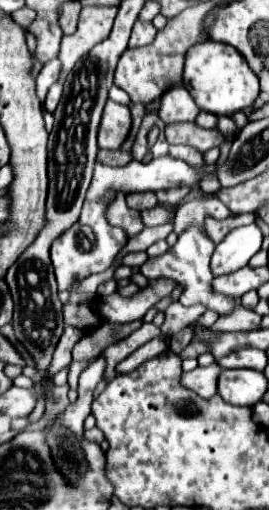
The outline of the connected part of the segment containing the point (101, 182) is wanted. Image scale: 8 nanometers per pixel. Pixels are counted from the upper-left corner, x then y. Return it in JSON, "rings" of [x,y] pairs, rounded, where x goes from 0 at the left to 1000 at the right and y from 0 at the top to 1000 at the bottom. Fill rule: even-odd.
{"rings":[[[595,308],[595,312],[565,312],[558,320],[532,320],[494,312],[461,327],[394,327],[357,320],[349,331],[349,347],[335,359],[335,371],[320,378],[320,394],[349,394],[349,398],[401,398],[416,394],[439,378],[520,378],[520,375],[595,375],[595,371],[632,371],[632,367],[721,367],[736,363],[736,339],[721,331],[706,331],[699,320],[684,320],[677,312],[647,312],[647,308]]]}

